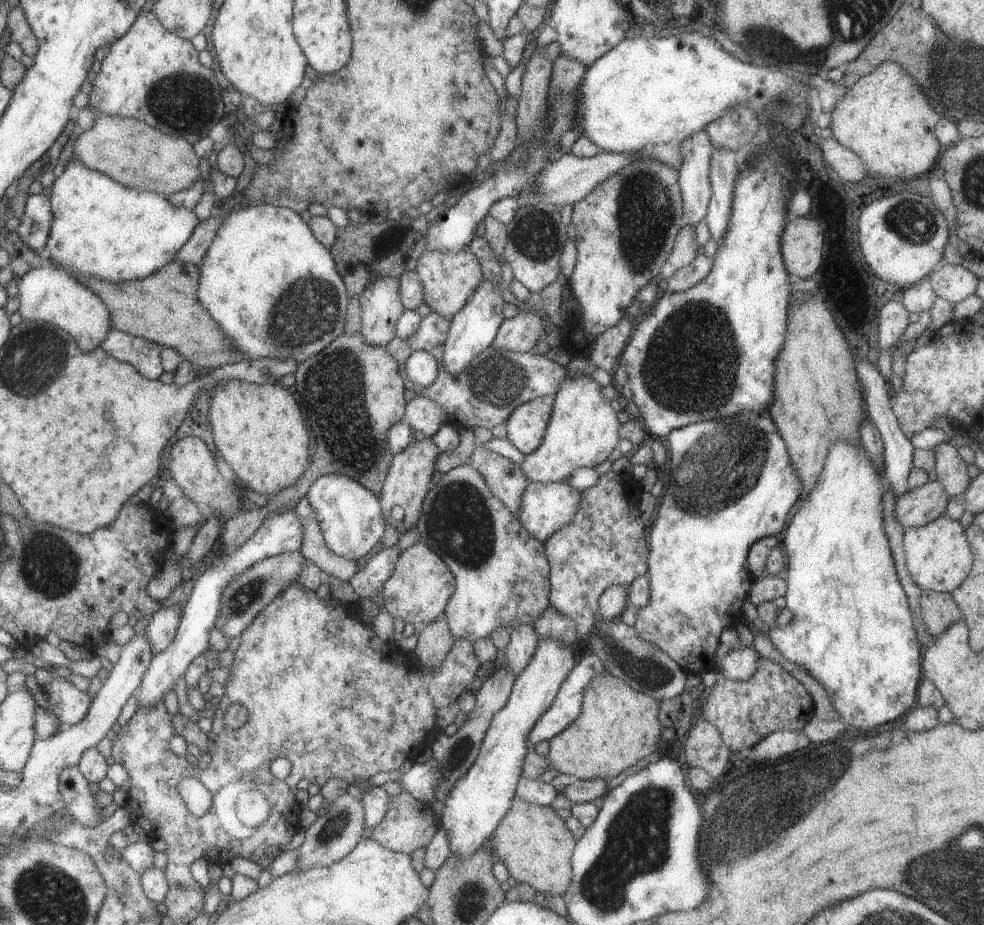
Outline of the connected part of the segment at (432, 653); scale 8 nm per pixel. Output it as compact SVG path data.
M447 620L434 621L427 624L418 636L418 643L414 652L424 666L440 664L454 646L456 638L450 632Z

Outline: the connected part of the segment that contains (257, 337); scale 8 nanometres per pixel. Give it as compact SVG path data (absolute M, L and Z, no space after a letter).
M268 203L257 205L248 205L246 208L240 208L232 212L224 224L218 228L216 236L212 241L212 246L208 249L206 256L202 259L200 268L200 280L198 281L198 302L202 308L214 318L214 322L224 330L226 338L230 340L232 348L240 352L248 360L256 358L294 358L298 364L304 360L318 354L326 348L333 340L345 332L346 313L349 307L349 296L340 272L336 266L334 256L329 248L326 248L312 232L310 225L304 221L297 212L286 207L272 206Z

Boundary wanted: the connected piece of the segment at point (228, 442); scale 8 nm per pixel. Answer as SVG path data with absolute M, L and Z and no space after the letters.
M228 380L214 387L210 398L208 414L219 454L232 466L246 490L268 496L269 499L284 488L294 486L304 476L310 464L308 430L304 426L296 398L288 390L292 389L286 389L281 383L256 385L240 380Z

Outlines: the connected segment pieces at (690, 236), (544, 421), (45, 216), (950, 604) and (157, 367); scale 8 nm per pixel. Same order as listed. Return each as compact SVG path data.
M685 224L679 230L670 256L664 260L664 266L660 270L662 281L670 278L680 268L684 268L684 266L694 262L694 259L698 256L696 251L698 247L695 228Z
M553 396L535 398L518 406L508 418L507 439L520 452L534 452L542 444L552 414L553 402Z
M37 194L27 198L25 210L16 232L24 244L40 254L46 246L52 224L52 205L48 196Z
M921 590L920 604L924 624L935 638L950 625L964 619L952 593Z
M112 329L100 347L114 358L132 364L148 380L156 380L165 371L161 359L164 346L144 337Z

